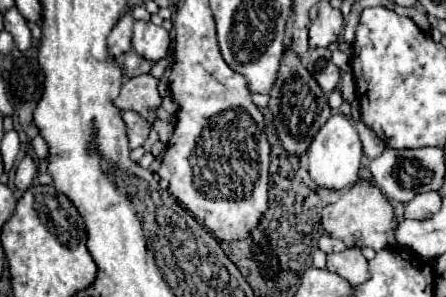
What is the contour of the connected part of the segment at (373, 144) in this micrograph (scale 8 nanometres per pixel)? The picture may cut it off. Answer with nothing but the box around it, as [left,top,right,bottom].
[357,123,385,159]

